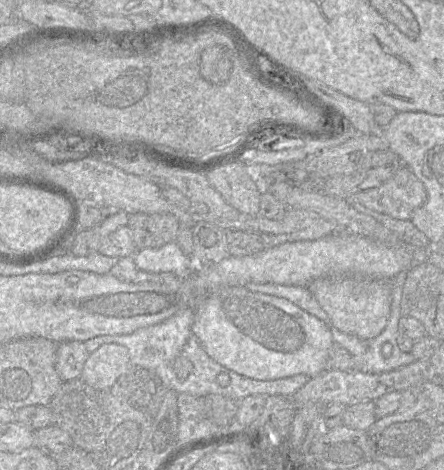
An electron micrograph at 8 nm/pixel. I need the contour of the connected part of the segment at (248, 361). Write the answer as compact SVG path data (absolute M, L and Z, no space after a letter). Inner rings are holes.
M232 286L221 288L208 294L206 297L198 301L195 306L194 322L192 325L192 332L200 342L206 353L217 363L225 368L232 370L240 375L251 379L269 381L280 378L286 378L297 374L306 374L311 377L316 377L321 372L327 369L327 360L329 357L329 350L333 346L334 341L332 333L324 322L314 315L301 309L289 300L273 295L268 295L260 292L253 292L248 290L245 286Z

